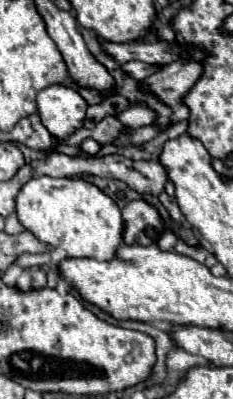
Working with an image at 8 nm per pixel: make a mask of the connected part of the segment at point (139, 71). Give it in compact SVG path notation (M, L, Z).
M133 60L133 62L123 64L123 70L125 70L131 78L145 80L145 78L149 78L153 72L159 72L159 70L161 70L161 66L155 66L155 64L145 64L145 62L137 62L137 60Z

